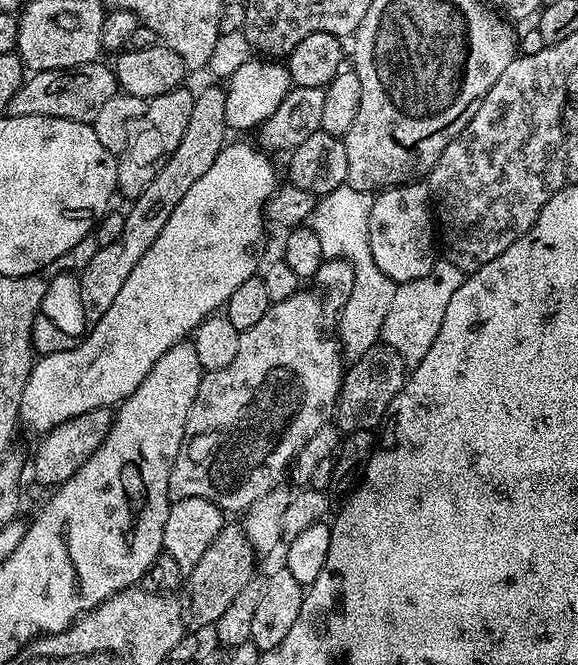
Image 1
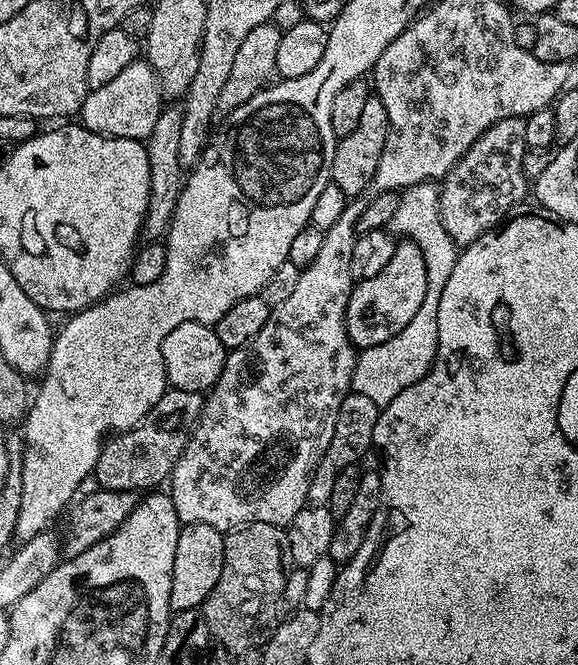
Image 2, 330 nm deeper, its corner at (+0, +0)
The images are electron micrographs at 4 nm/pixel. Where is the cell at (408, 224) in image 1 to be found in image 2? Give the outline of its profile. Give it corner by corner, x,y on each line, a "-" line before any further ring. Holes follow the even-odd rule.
411,242
397,243
394,258
374,278
359,281
353,287
346,306
346,330
352,347
361,350
390,342
418,314
426,298
426,264
422,252

